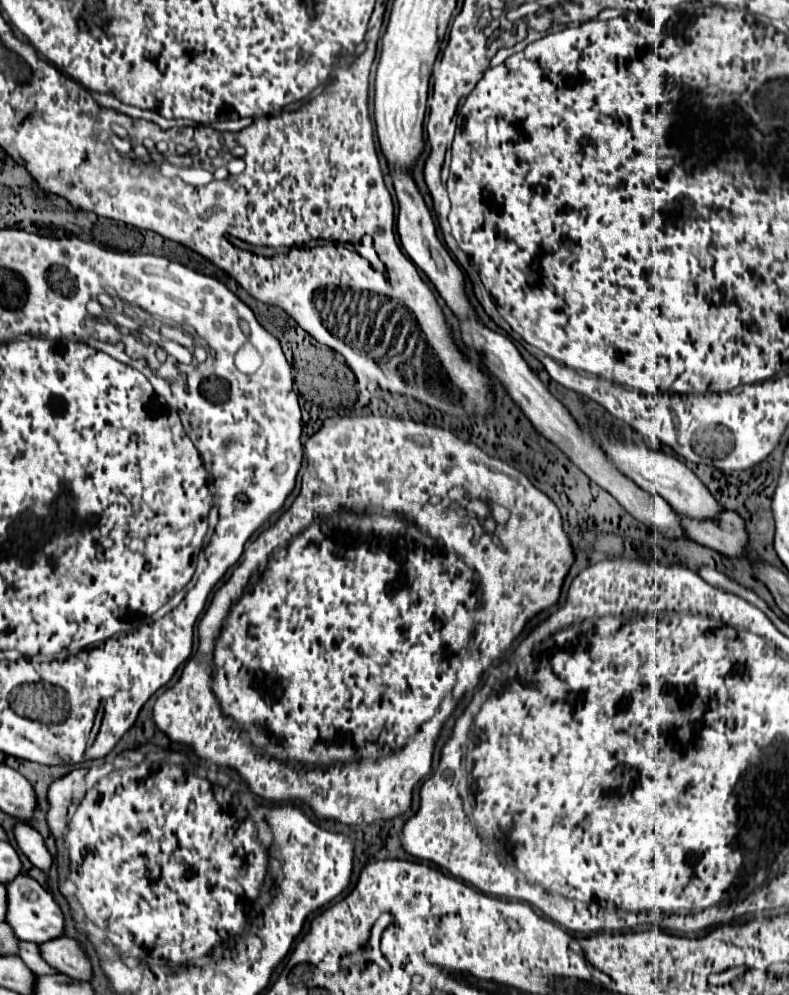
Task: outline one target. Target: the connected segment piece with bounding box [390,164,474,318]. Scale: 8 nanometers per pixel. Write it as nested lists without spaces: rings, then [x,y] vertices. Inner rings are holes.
[[[390,164],[390,174],[392,174],[392,180],[394,180],[394,190],[396,190],[396,196],[398,196],[398,204],[400,204],[400,212],[398,212],[398,234],[400,234],[400,242],[408,254],[408,258],[428,276],[428,280],[436,286],[436,290],[440,292],[440,296],[446,300],[448,308],[458,316],[458,318],[468,318],[474,314],[474,308],[470,306],[466,294],[464,294],[464,276],[460,272],[460,268],[456,266],[456,262],[450,258],[446,246],[438,240],[436,236],[436,226],[434,226],[434,220],[432,220],[432,214],[428,210],[428,206],[424,204],[424,198],[418,190],[418,186],[414,184],[412,176]]]

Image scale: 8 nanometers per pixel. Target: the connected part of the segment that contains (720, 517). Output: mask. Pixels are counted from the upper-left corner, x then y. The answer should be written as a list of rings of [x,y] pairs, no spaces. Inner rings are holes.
[[[720,512],[714,518],[706,520],[678,514],[678,520],[688,538],[712,550],[718,550],[720,554],[740,556],[748,544],[744,522],[734,512]]]

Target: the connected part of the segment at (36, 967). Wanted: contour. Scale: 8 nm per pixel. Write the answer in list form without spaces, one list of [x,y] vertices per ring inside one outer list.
[[[18,942],[18,956],[22,958],[22,962],[34,972],[34,974],[54,974],[54,968],[50,968],[38,952],[38,944],[34,942]]]

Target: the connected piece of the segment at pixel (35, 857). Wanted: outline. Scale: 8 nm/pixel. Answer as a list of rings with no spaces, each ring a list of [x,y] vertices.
[[[16,822],[14,824],[14,836],[18,842],[18,848],[22,850],[22,854],[40,870],[48,870],[52,866],[52,856],[48,854],[42,836],[28,826],[26,822]]]

